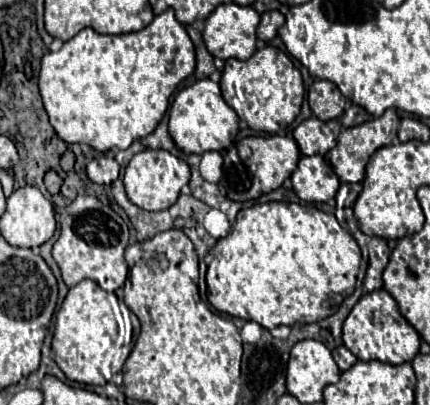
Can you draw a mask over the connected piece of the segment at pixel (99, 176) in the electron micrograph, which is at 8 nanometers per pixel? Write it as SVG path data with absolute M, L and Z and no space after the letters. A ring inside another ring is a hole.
M100 155L92 159L86 167L88 177L98 185L110 185L114 179L118 179L118 171L120 171L120 165L116 163L114 157L108 157L108 155Z

